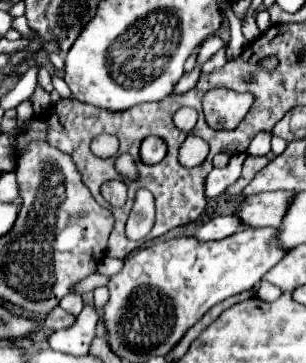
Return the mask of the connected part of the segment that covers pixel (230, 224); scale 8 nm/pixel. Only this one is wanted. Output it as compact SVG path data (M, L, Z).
M229 214L229 216L217 216L211 222L203 224L195 236L199 240L221 240L227 238L231 234L235 234L241 228L241 220L237 220L237 214Z

